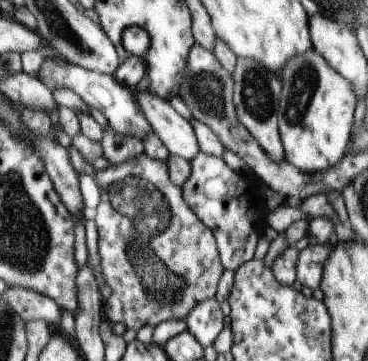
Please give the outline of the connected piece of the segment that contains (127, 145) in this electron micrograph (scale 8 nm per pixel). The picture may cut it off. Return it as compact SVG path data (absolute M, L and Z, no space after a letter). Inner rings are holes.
M105 126L99 139L103 157L108 164L117 164L135 158L143 151L141 141L134 136L116 135L110 126Z

